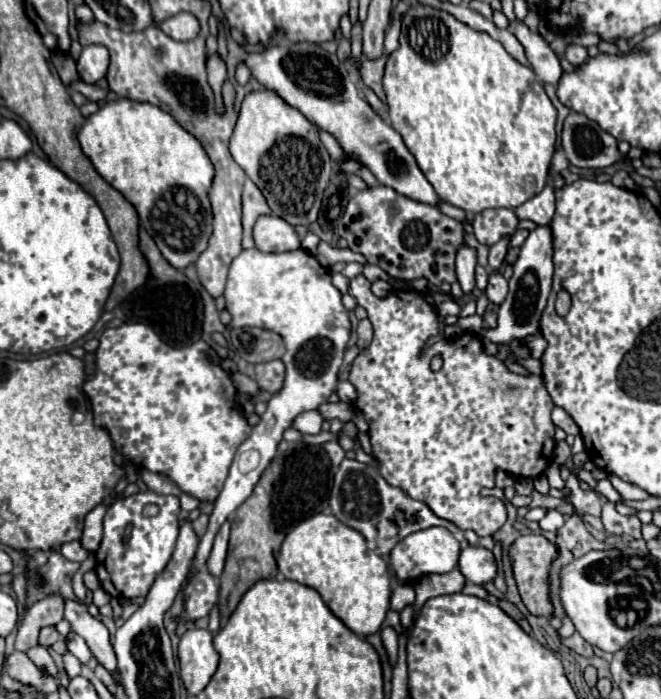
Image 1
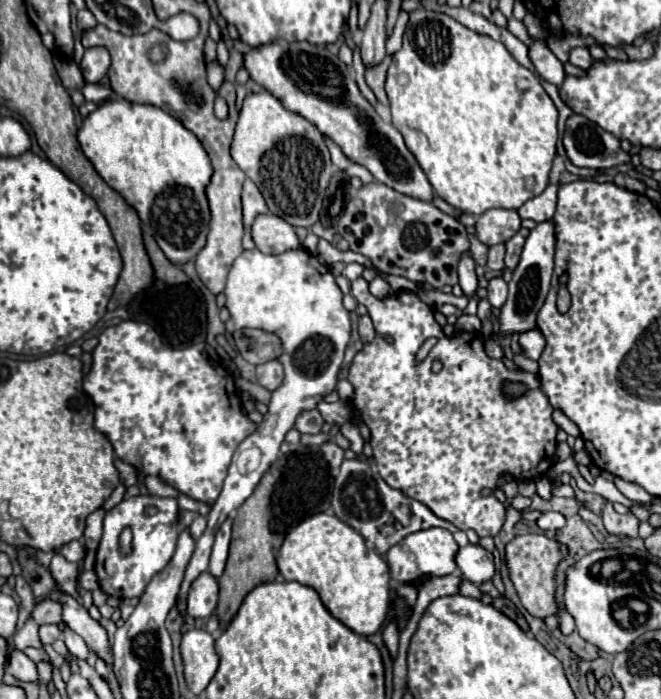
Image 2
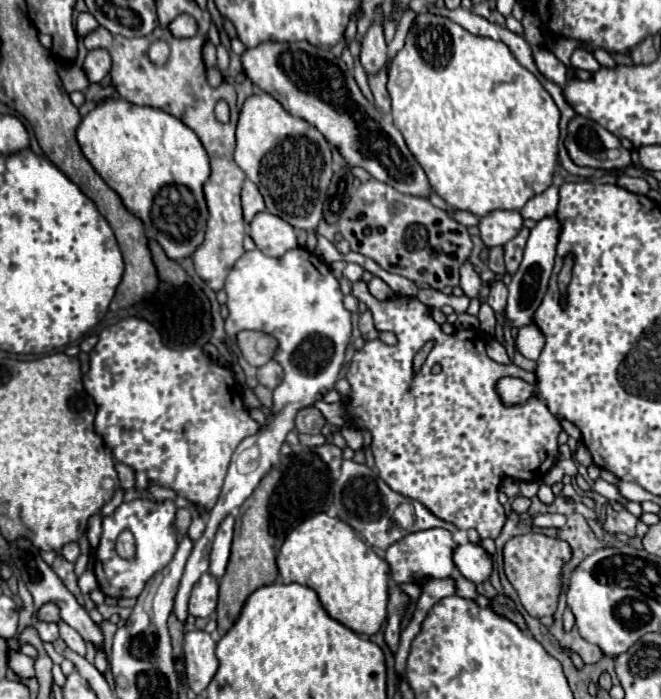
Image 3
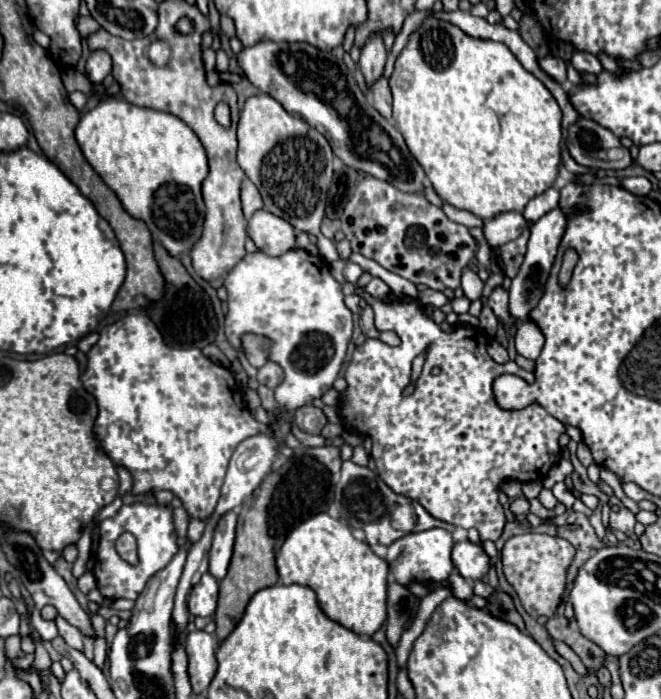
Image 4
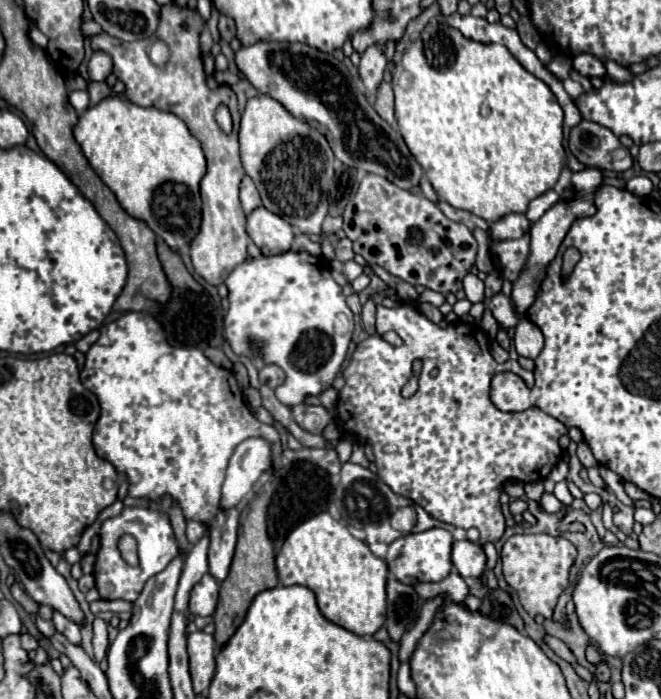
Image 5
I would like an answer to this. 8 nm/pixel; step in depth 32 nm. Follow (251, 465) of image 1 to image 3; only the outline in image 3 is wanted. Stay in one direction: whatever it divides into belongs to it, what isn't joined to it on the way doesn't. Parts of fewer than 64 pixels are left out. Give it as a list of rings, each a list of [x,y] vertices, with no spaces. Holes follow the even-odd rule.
[[[294,248],[288,250],[284,256],[272,258],[262,254],[260,250],[246,252],[230,270],[224,290],[228,294],[228,318],[226,318],[226,334],[232,344],[236,344],[236,332],[242,330],[256,330],[268,332],[276,338],[278,348],[274,360],[284,368],[284,380],[274,390],[274,408],[272,416],[264,424],[264,428],[244,438],[238,448],[234,450],[232,462],[228,466],[228,474],[222,486],[222,494],[206,516],[206,530],[188,556],[176,602],[174,602],[174,616],[180,622],[188,618],[188,596],[196,580],[204,572],[208,572],[208,554],[216,534],[218,524],[224,520],[226,514],[234,512],[260,484],[260,480],[270,472],[274,460],[280,456],[280,446],[284,444],[286,434],[294,428],[294,416],[300,408],[312,406],[318,398],[322,398],[328,390],[334,388],[338,380],[340,368],[344,364],[346,346],[350,342],[352,332],[352,318],[350,312],[342,304],[342,290],[338,280],[332,276],[330,266],[322,262],[316,254]]]

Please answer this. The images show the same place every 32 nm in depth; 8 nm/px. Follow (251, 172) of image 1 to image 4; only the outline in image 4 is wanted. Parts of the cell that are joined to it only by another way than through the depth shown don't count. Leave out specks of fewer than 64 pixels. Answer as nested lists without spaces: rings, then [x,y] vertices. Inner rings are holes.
[[[256,94],[246,100],[238,124],[238,164],[246,172],[246,176],[256,184],[264,200],[264,208],[268,212],[284,218],[300,232],[318,236],[320,224],[326,216],[326,192],[334,176],[332,162],[334,162],[334,154],[328,140],[318,130],[308,126],[304,120],[288,114],[282,108],[282,104],[276,102],[272,96]]]

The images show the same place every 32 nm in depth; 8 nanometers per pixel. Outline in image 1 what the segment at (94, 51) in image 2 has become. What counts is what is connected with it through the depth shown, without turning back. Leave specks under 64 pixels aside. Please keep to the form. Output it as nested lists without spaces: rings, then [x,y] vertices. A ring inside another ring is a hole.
[[[84,46],[82,56],[78,60],[78,72],[82,82],[96,84],[100,78],[106,76],[108,64],[110,64],[110,56],[104,46]]]

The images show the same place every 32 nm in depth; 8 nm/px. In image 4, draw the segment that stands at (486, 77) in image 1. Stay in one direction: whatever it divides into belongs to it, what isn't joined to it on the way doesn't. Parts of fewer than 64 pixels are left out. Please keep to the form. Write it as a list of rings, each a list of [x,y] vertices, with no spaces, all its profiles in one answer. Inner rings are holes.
[[[428,18],[424,22],[424,26],[414,32],[410,36],[408,46],[402,50],[402,54],[396,58],[396,66],[394,72],[390,76],[390,88],[392,88],[392,96],[394,96],[394,120],[396,120],[396,128],[400,130],[400,134],[406,140],[408,150],[412,152],[412,156],[418,160],[418,164],[424,168],[428,180],[432,182],[436,194],[452,204],[454,208],[460,210],[468,210],[472,214],[476,214],[482,220],[492,220],[492,216],[498,216],[500,212],[522,212],[524,206],[540,196],[542,192],[546,192],[548,188],[552,188],[558,170],[562,166],[562,128],[560,128],[560,106],[556,104],[556,100],[552,100],[552,94],[548,92],[548,88],[544,88],[544,84],[532,76],[526,68],[522,68],[522,64],[516,60],[516,56],[512,56],[512,52],[500,44],[500,42],[492,42],[492,40],[476,40],[466,36],[460,28],[438,20],[438,18]]]

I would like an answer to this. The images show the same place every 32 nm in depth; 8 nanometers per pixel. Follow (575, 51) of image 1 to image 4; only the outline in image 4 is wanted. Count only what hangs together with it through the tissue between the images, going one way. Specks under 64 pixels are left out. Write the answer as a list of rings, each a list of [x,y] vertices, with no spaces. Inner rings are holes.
[[[574,52],[570,62],[572,62],[572,66],[578,72],[588,72],[588,74],[600,74],[600,72],[604,72],[600,60],[594,54],[588,54],[588,52]]]

